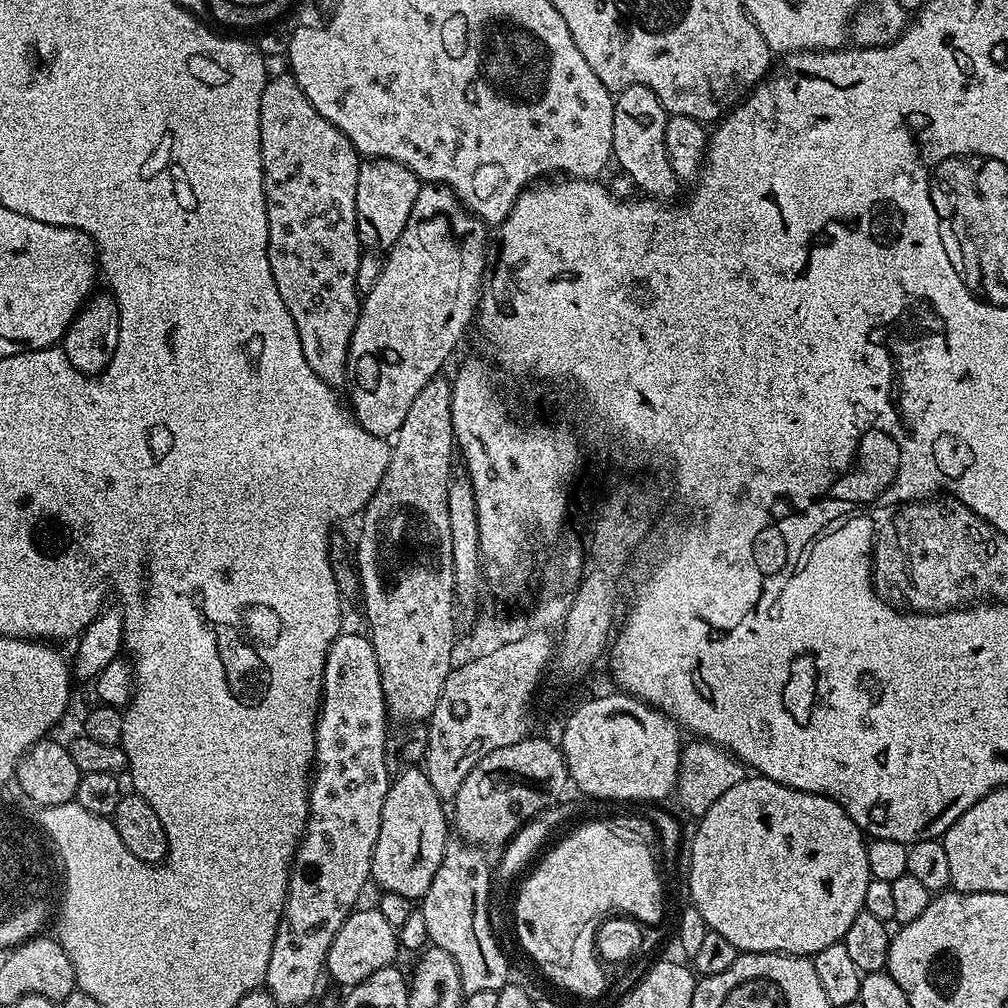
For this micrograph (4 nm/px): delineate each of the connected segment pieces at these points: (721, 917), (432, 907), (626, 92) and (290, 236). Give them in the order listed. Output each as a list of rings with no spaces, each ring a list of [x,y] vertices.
[[[752,774],[738,786],[730,786],[710,810],[706,810],[704,816],[699,817],[696,833],[691,833],[693,844],[693,865],[686,877],[688,892],[692,895],[690,900],[691,907],[702,914],[709,932],[722,934],[736,947],[737,953],[745,952],[785,952],[788,956],[813,957],[816,953],[826,950],[826,946],[834,946],[843,941],[846,930],[850,930],[850,922],[858,918],[858,914],[864,911],[864,899],[866,898],[866,886],[873,880],[870,874],[870,866],[866,862],[866,843],[865,833],[861,832],[860,827],[850,819],[846,810],[838,806],[829,796],[818,796],[815,792],[803,792],[782,786],[770,778],[759,774]]]
[[[459,838],[449,839],[438,874],[434,874],[434,882],[430,882],[430,890],[426,890],[418,908],[422,918],[426,918],[429,941],[454,958],[465,994],[478,990],[499,992],[510,980],[508,960],[488,921],[488,891],[494,876],[487,858],[480,852],[483,851],[475,844]]]
[[[641,84],[626,86],[621,92],[614,96],[614,138],[612,139],[612,154],[615,163],[620,163],[620,168],[641,188],[645,197],[661,202],[668,202],[673,199],[678,181],[676,172],[670,166],[668,157],[668,143],[666,142],[666,130],[668,129],[669,113],[664,111],[662,102],[650,90]]]
[[[290,74],[273,75],[269,79],[268,85],[262,90],[262,98],[260,99],[260,153],[264,163],[264,197],[266,198],[266,218],[268,219],[270,274],[274,274],[278,294],[282,294],[282,302],[286,302],[286,310],[290,310],[290,318],[294,318],[294,326],[298,330],[298,342],[302,342],[302,354],[306,358],[306,362],[310,362],[310,370],[314,370],[314,374],[318,374],[318,378],[322,378],[331,388],[343,389],[343,384],[345,387],[346,381],[349,379],[348,347],[360,317],[362,303],[360,291],[356,289],[358,262],[360,261],[362,245],[358,234],[358,218],[356,217],[356,203],[354,202],[354,194],[358,186],[358,170],[362,163],[362,157],[350,142],[350,138],[346,138],[346,134],[342,134],[342,130],[338,130],[338,126],[334,126],[326,118],[322,118],[322,114],[318,114],[318,110],[314,110],[310,98],[306,98],[306,94],[302,94],[298,82]]]

